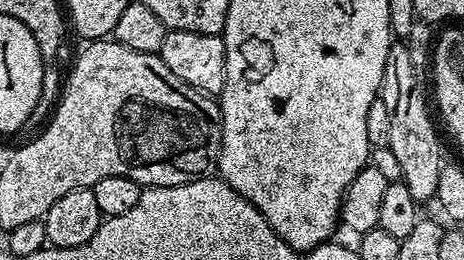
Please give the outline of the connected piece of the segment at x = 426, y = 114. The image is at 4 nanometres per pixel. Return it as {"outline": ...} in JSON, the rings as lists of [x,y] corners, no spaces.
{"outline":[[[419,73],[414,75],[410,86],[402,88],[380,86],[378,98],[384,102],[387,115],[390,116],[388,147],[390,152],[394,152],[394,157],[402,168],[402,180],[406,188],[410,188],[410,196],[414,196],[417,204],[425,204],[424,202],[428,201],[431,203],[436,197],[442,159],[440,159],[440,138],[436,135],[437,123],[434,121],[429,99],[428,102],[424,99],[421,75]]]}

